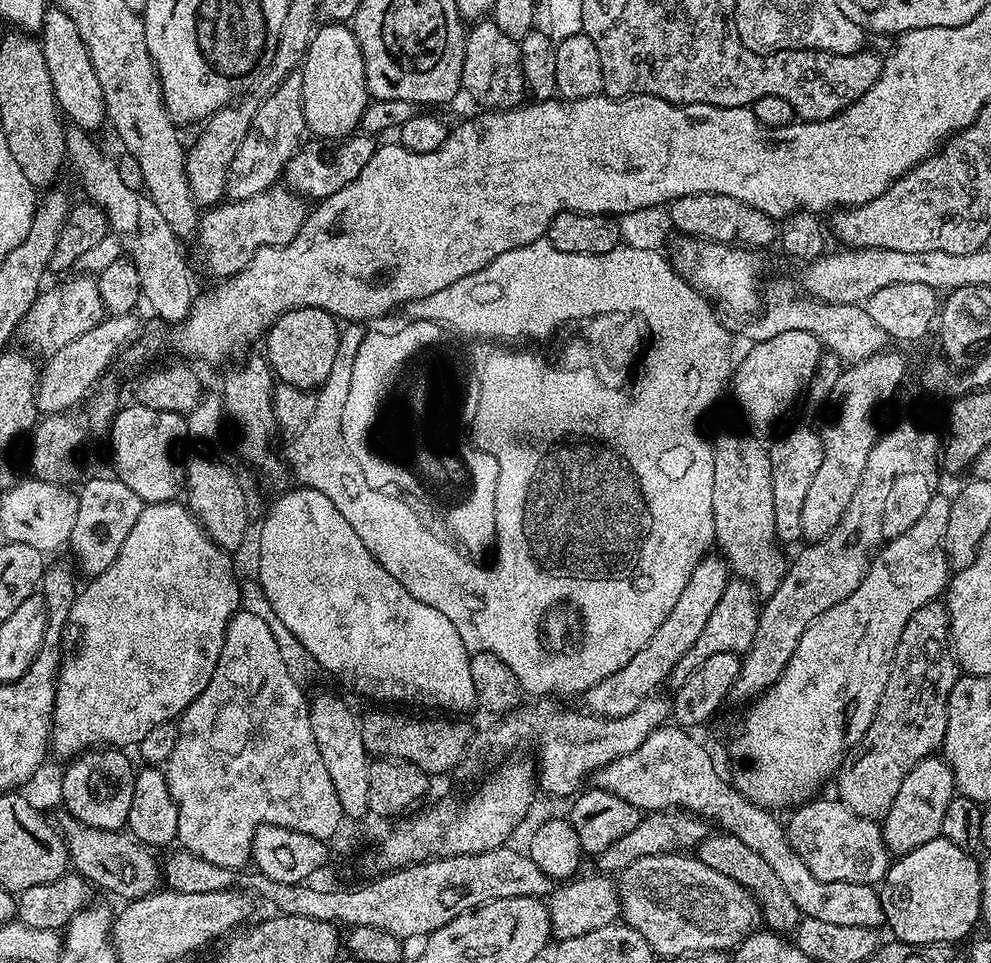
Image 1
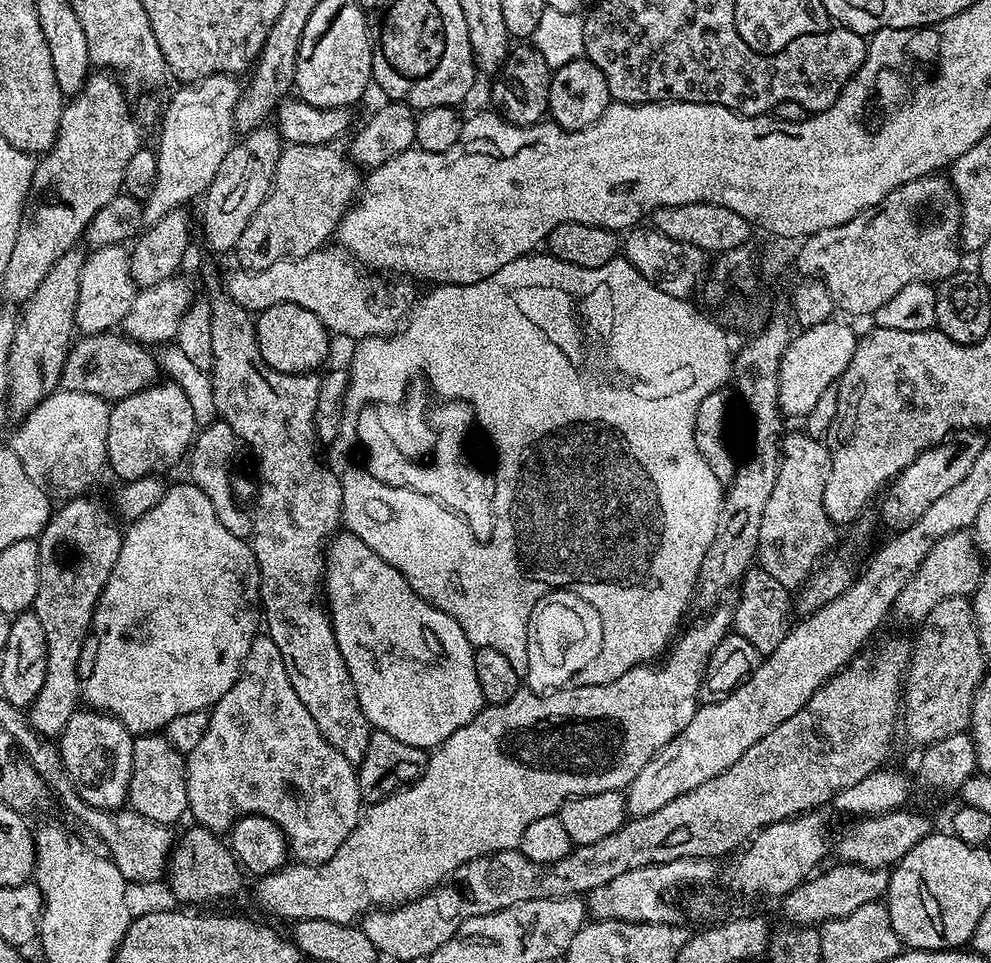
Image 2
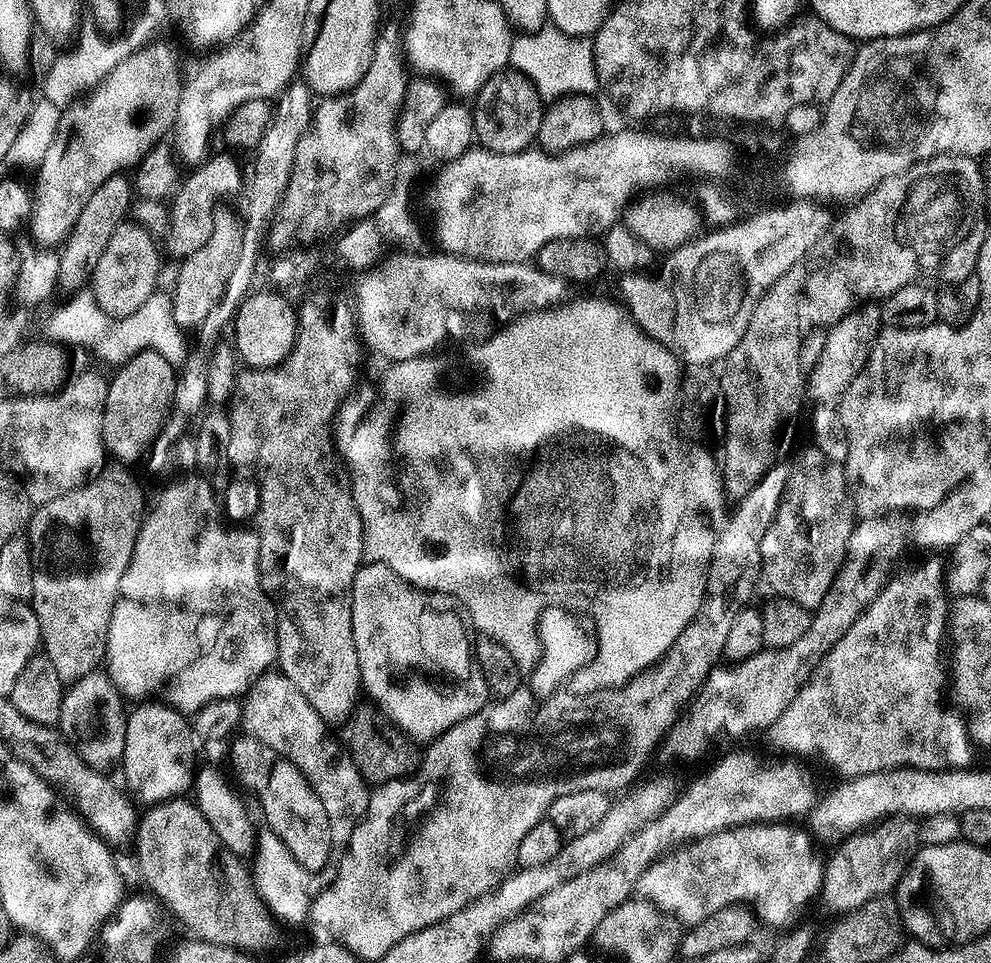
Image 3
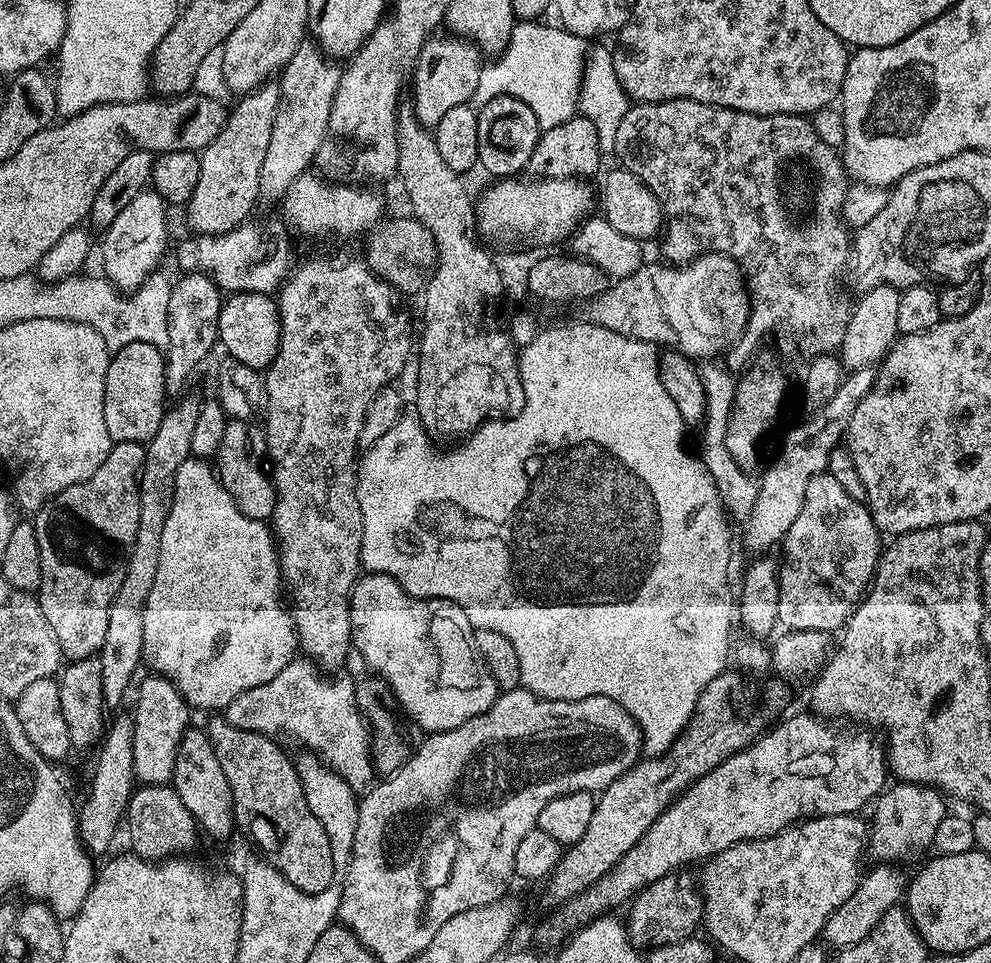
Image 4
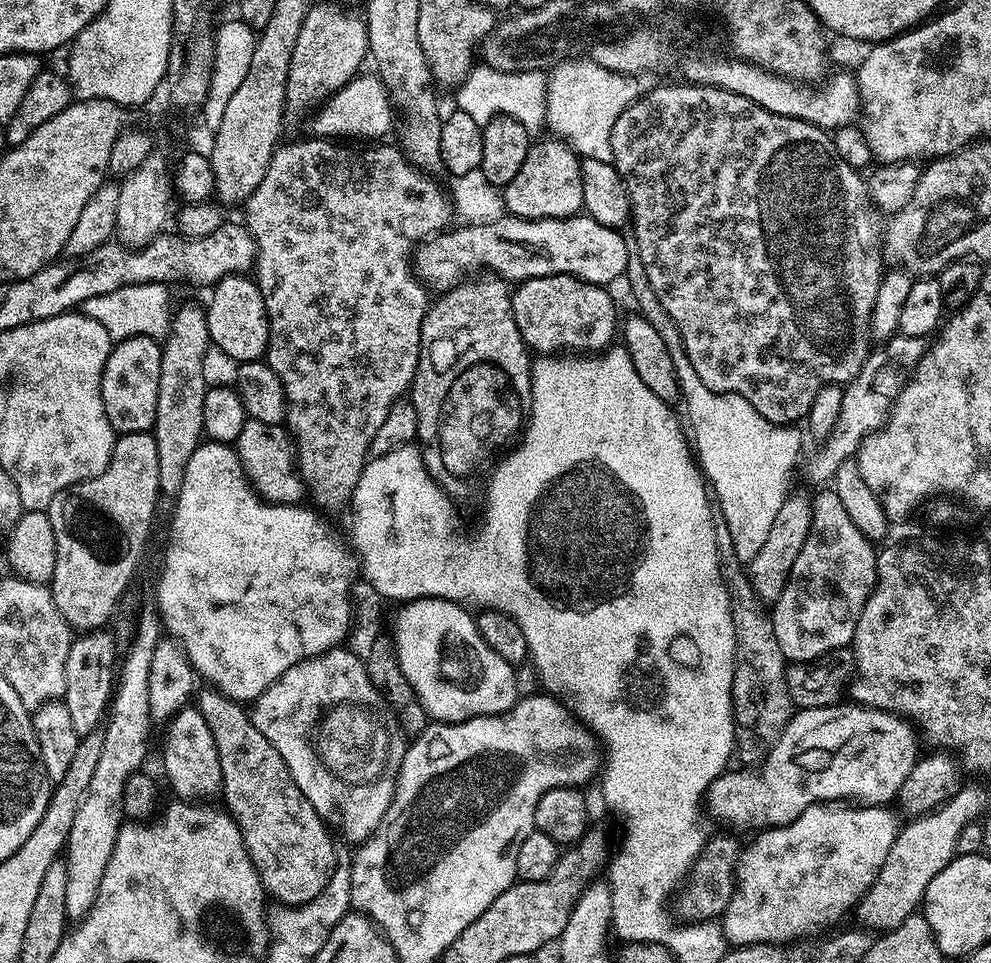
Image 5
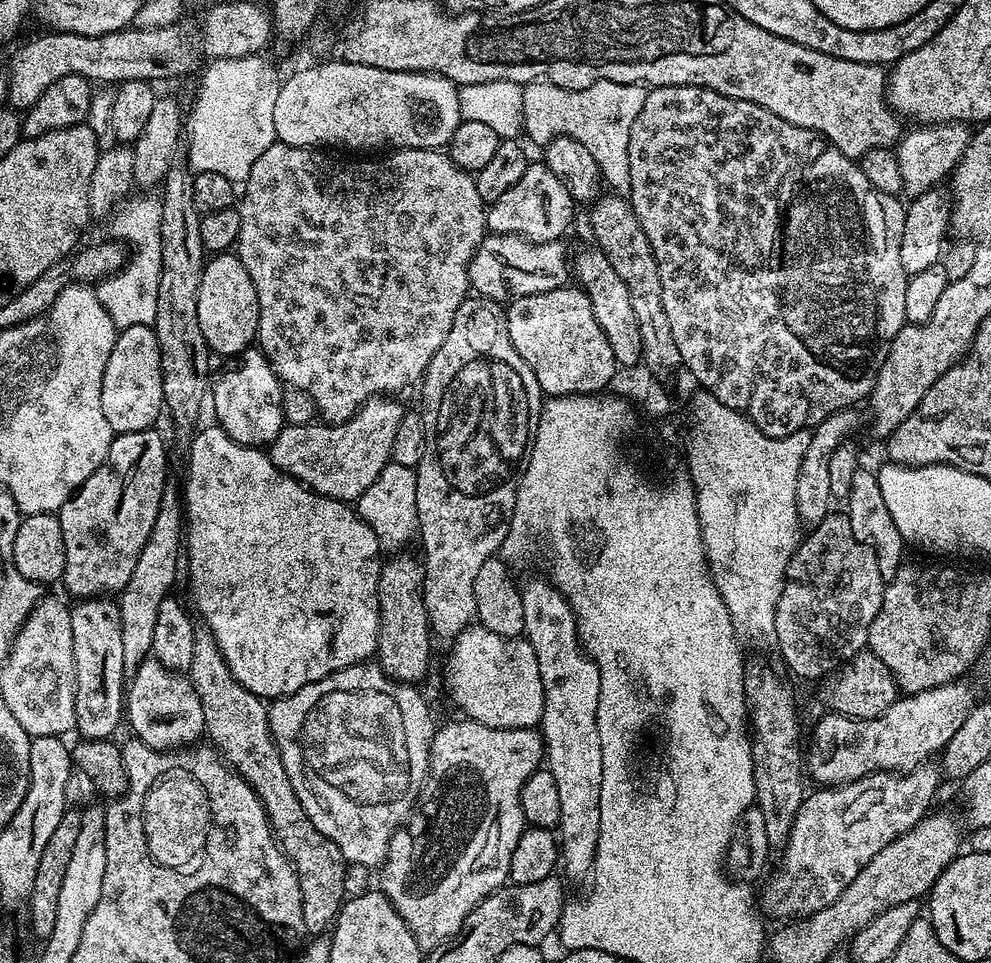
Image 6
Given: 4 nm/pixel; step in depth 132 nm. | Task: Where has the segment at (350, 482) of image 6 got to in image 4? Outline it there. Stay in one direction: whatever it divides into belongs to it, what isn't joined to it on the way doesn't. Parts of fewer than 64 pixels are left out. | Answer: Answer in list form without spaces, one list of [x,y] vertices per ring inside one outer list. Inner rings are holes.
[[[229,419],[226,434],[214,457],[214,471],[220,477],[220,484],[232,495],[234,502],[246,515],[255,520],[267,521],[276,497],[269,473],[266,471],[268,443],[264,429],[251,420]]]

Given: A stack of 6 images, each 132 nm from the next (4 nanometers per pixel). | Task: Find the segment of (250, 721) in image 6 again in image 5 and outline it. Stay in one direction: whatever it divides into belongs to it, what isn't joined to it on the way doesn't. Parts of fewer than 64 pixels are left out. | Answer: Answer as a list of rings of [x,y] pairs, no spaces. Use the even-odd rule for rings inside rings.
[[[215,690],[201,691],[198,707],[202,718],[206,718],[206,726],[210,726],[210,734],[214,734],[214,746],[218,750],[218,762],[222,766],[223,807],[236,820],[244,839],[246,850],[258,870],[260,880],[264,884],[267,895],[272,896],[284,906],[309,904],[330,882],[334,870],[338,867],[336,848],[332,845],[333,833],[329,825],[314,810],[314,806],[298,790],[286,762],[282,762],[282,754],[262,738],[258,726],[254,726],[249,709],[241,701],[232,700]]]

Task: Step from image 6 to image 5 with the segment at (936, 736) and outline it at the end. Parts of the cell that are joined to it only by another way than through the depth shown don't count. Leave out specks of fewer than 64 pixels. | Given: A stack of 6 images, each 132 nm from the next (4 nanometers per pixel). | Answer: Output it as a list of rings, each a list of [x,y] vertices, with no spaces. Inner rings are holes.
[[[841,702],[839,704],[831,704],[830,706],[822,706],[821,708],[802,708],[793,711],[790,722],[784,727],[784,732],[778,738],[778,742],[768,752],[767,759],[764,760],[763,764],[759,765],[758,770],[740,770],[744,772],[729,770],[723,772],[708,788],[706,804],[707,807],[712,807],[712,812],[718,819],[725,820],[726,823],[733,824],[736,828],[744,828],[747,824],[753,824],[756,830],[781,828],[783,824],[789,824],[798,819],[811,804],[844,802],[847,801],[844,800],[847,796],[852,799],[849,801],[859,802],[864,806],[888,806],[893,803],[891,800],[895,801],[899,797],[902,790],[902,782],[906,782],[906,777],[909,776],[910,770],[914,770],[917,759],[921,755],[922,749],[920,749],[919,742],[916,741],[916,736],[918,737],[917,729],[905,717],[897,716],[895,712],[883,712],[877,708],[865,708],[864,705],[855,702]]]

